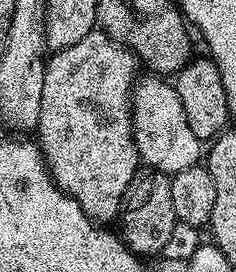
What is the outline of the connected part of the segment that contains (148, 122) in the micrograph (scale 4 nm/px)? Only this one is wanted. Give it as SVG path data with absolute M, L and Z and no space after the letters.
M162 76L139 77L134 83L132 97L130 99L130 119L134 129L134 143L138 149L138 157L151 170L159 170L168 175L176 172L184 172L184 168L192 168L199 165L201 156L204 154L203 139L188 128L188 119L184 116L184 104L180 104L180 96L175 92L173 85Z

